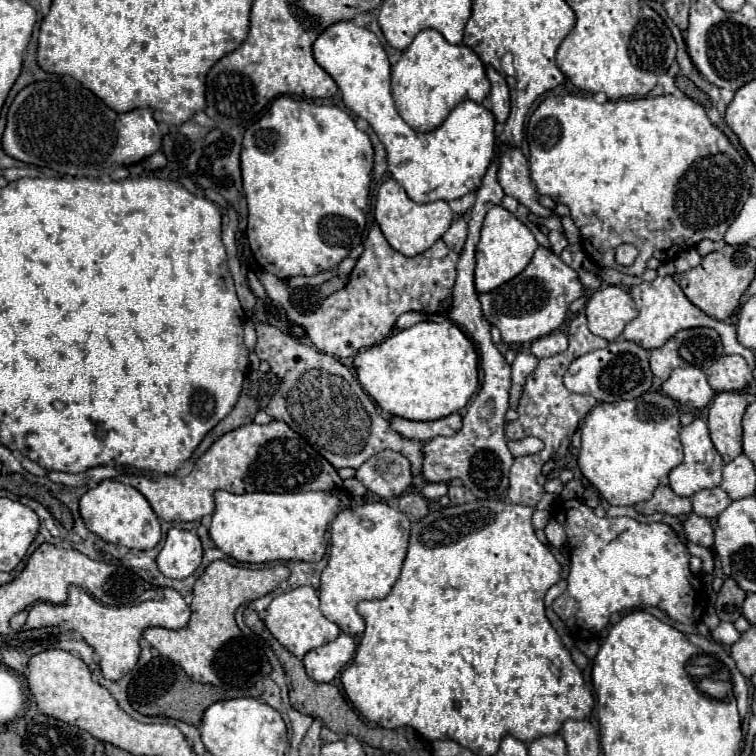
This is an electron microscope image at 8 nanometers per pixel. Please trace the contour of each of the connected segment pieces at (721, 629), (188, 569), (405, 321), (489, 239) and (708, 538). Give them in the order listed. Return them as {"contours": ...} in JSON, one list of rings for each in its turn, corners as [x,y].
{"contours":[[[[719,623],[719,627],[711,631],[711,637],[723,645],[733,645],[741,639],[741,633],[733,627],[733,623]]],[[[169,529],[163,549],[157,555],[157,567],[165,577],[185,579],[201,565],[203,547],[195,533]]],[[[415,311],[403,313],[403,315],[397,319],[397,327],[399,327],[399,329],[407,329],[407,327],[413,327],[415,323],[419,323],[419,321],[425,321],[425,319],[427,319],[425,313],[415,313]]],[[[501,205],[491,207],[485,221],[483,221],[481,241],[477,245],[477,267],[475,267],[475,289],[477,289],[477,293],[493,291],[495,287],[507,283],[517,273],[521,273],[527,267],[527,263],[531,261],[535,249],[537,249],[535,237],[513,213],[509,213]]],[[[691,513],[683,521],[683,529],[685,529],[685,535],[687,535],[687,539],[691,543],[713,549],[713,525],[711,525],[711,521],[707,517],[699,517],[699,515]]]]}

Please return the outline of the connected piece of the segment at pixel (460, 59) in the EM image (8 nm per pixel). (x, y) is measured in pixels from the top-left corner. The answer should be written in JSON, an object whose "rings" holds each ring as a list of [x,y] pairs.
{"rings":[[[423,29],[391,67],[391,91],[403,121],[415,131],[431,131],[457,103],[465,99],[481,103],[489,95],[491,83],[483,61],[469,47],[451,45],[439,31]]]}

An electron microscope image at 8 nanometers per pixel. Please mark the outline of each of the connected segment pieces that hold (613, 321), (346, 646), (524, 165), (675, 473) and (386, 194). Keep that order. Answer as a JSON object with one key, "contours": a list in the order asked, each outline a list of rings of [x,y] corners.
{"contours":[[[[617,285],[595,291],[589,297],[585,311],[589,331],[607,341],[615,341],[623,333],[623,327],[637,317],[631,295]]],[[[341,633],[335,641],[329,641],[303,657],[307,675],[315,681],[333,681],[333,677],[351,661],[355,653],[355,641],[351,635]]],[[[501,149],[501,165],[499,165],[499,183],[505,195],[515,197],[537,217],[551,217],[553,213],[539,203],[539,193],[531,181],[529,163],[519,149]]],[[[695,419],[693,423],[681,427],[681,443],[683,443],[683,451],[685,451],[685,459],[681,465],[677,465],[671,473],[669,473],[669,487],[681,495],[681,497],[691,497],[701,489],[711,489],[717,487],[721,483],[721,471],[723,471],[723,459],[717,453],[717,449],[713,447],[711,439],[709,439],[709,429],[707,423],[703,419]]],[[[387,179],[379,187],[379,193],[377,193],[375,221],[379,223],[385,239],[389,241],[389,245],[395,251],[399,251],[407,257],[415,257],[415,255],[427,251],[435,241],[441,239],[441,235],[453,223],[453,211],[447,205],[447,201],[433,201],[433,203],[419,205],[407,197],[405,189],[395,179]]]]}

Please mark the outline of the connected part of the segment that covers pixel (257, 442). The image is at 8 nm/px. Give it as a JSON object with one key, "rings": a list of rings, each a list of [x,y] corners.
{"rings":[[[271,421],[267,425],[247,423],[241,425],[223,437],[219,437],[197,461],[195,469],[185,475],[119,475],[113,480],[129,483],[137,491],[143,493],[143,497],[149,501],[153,511],[163,521],[199,521],[203,515],[213,513],[213,493],[217,489],[229,491],[229,493],[251,493],[251,491],[265,491],[265,493],[301,493],[301,491],[331,491],[341,487],[341,477],[337,475],[337,469],[319,455],[299,433],[295,433],[285,421]]]}

